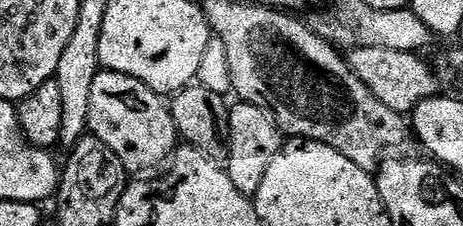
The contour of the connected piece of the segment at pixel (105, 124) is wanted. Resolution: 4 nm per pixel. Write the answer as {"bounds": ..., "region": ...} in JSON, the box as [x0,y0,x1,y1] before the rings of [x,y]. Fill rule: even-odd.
{"bounds":[87,71,180,175],"region":[[[100,71],[97,79],[93,79],[87,127],[90,136],[101,139],[131,175],[143,175],[146,169],[162,166],[180,140],[168,102],[160,94],[129,75],[106,71]]]}

